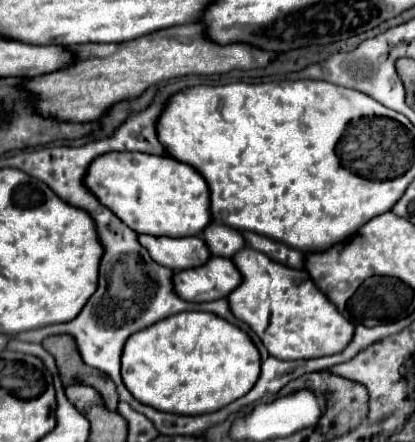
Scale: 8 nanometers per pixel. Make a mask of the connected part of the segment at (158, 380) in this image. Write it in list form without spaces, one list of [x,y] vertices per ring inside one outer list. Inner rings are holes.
[[[203,311],[177,313],[135,333],[125,341],[121,357],[121,377],[129,393],[143,405],[177,415],[211,413],[243,397],[255,385],[259,367],[259,351],[247,333]]]

